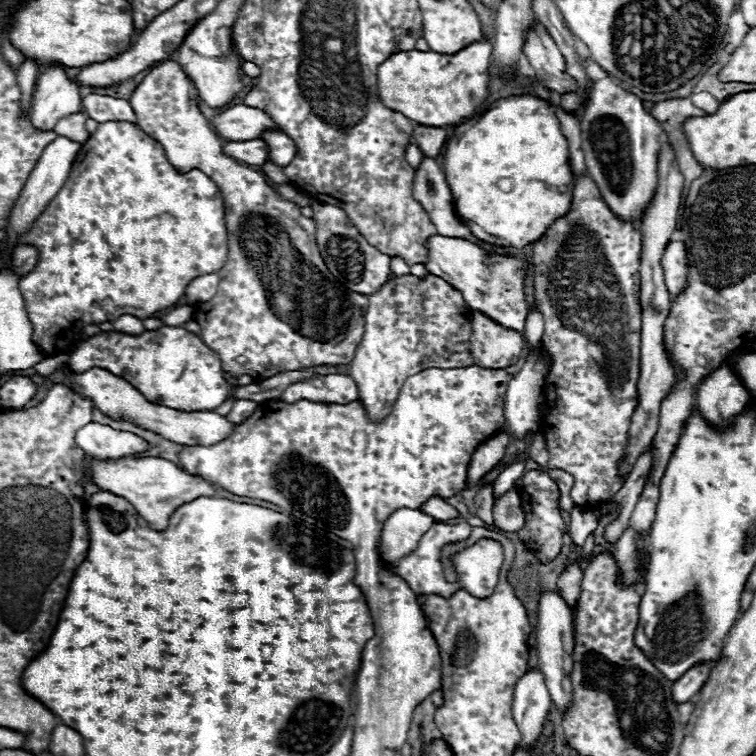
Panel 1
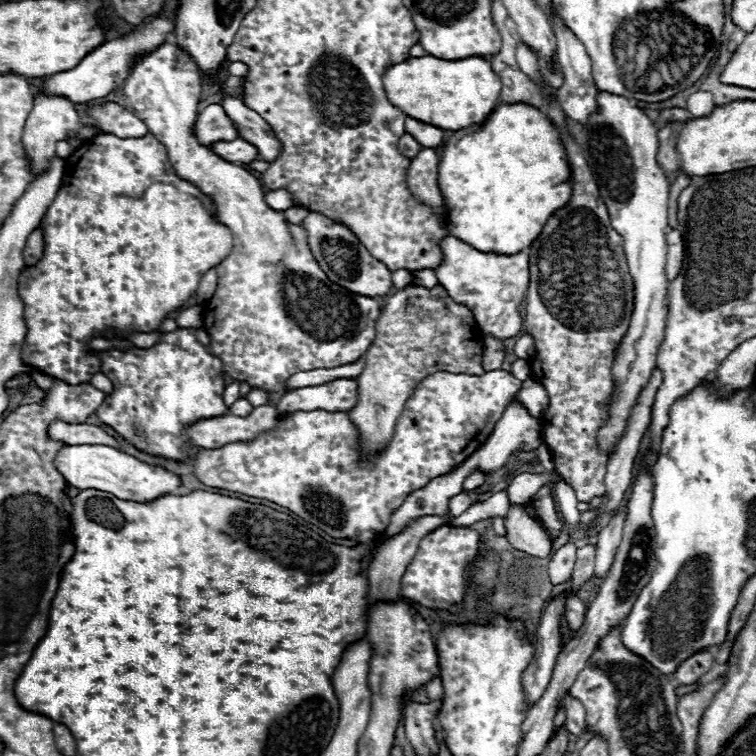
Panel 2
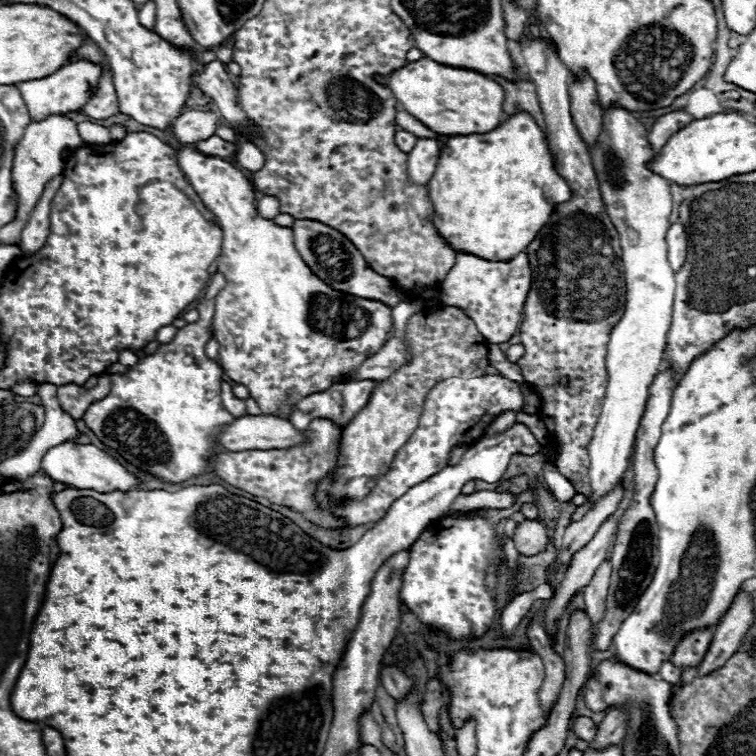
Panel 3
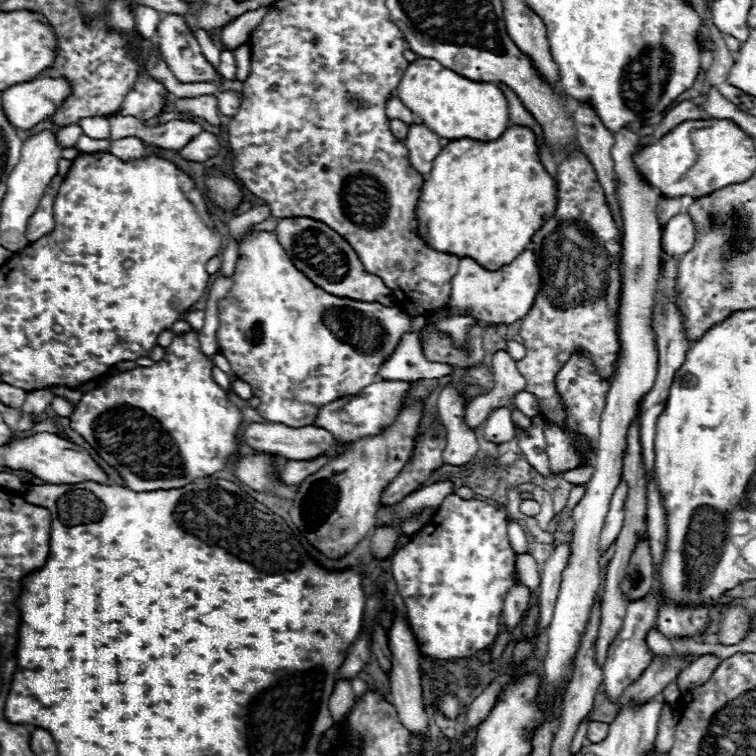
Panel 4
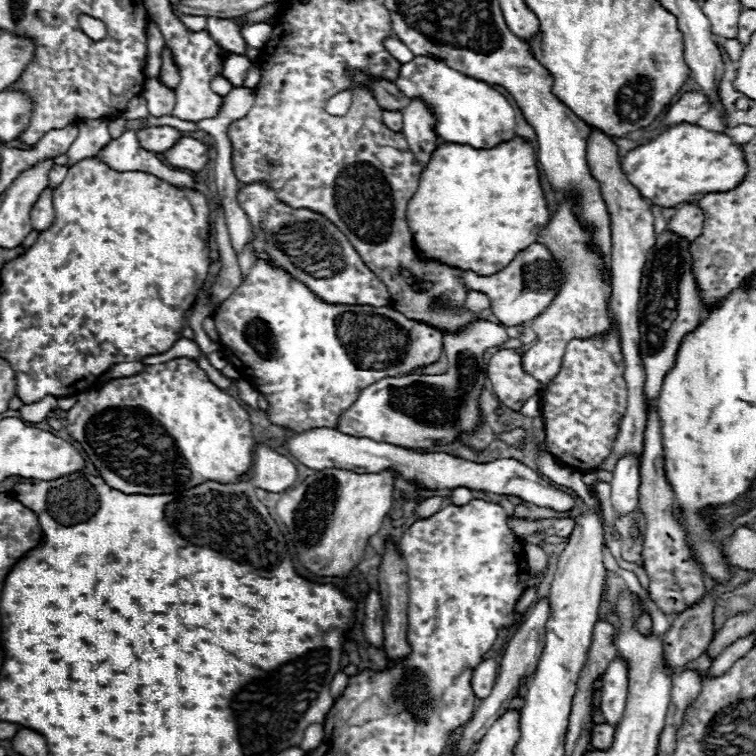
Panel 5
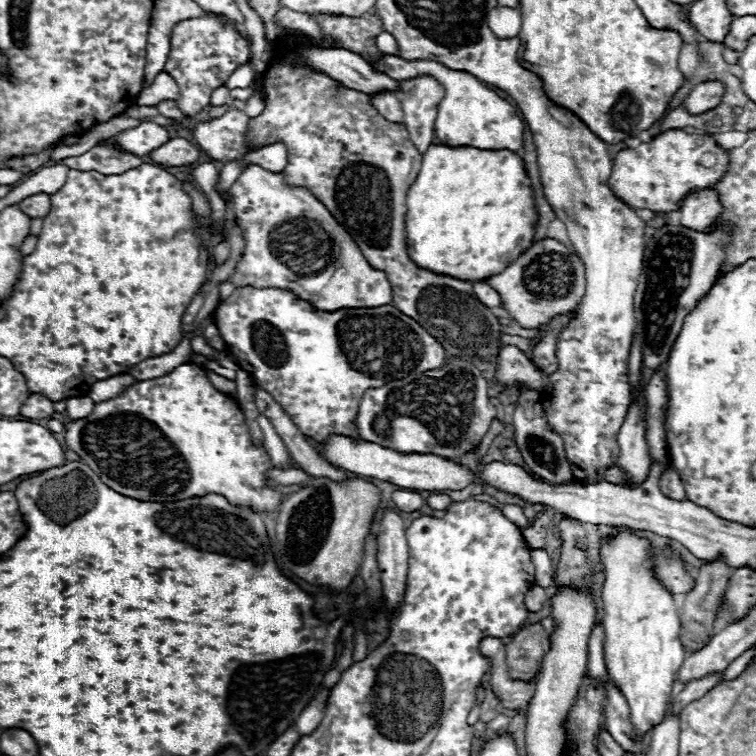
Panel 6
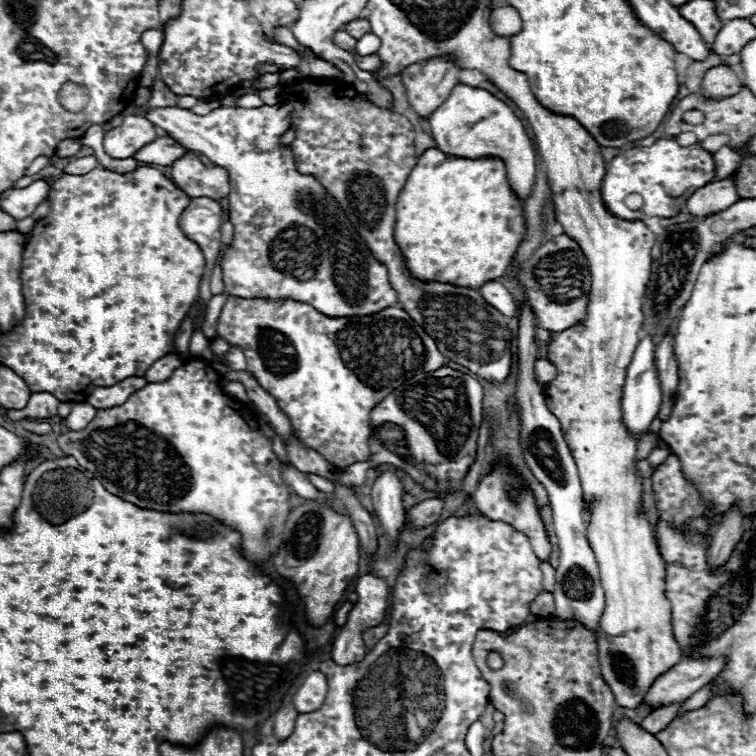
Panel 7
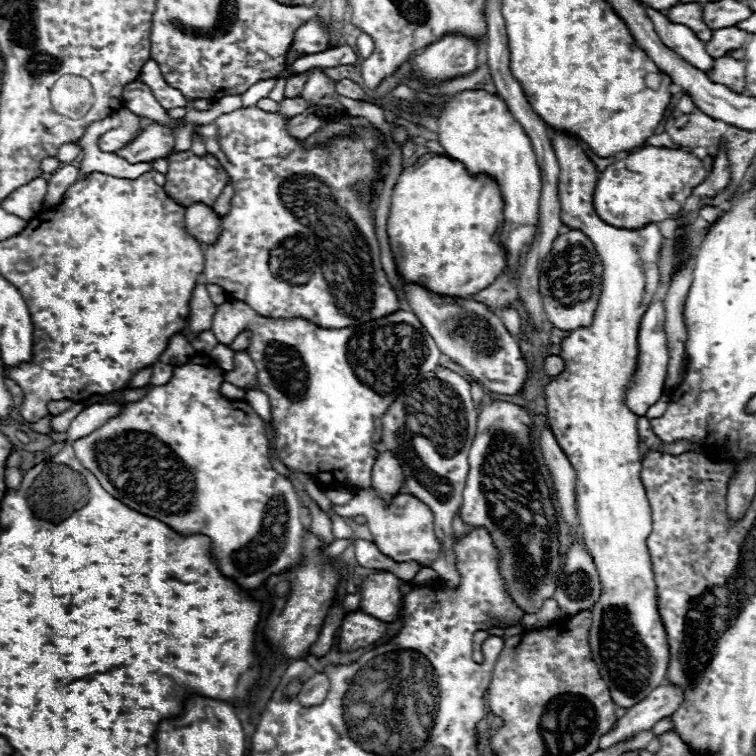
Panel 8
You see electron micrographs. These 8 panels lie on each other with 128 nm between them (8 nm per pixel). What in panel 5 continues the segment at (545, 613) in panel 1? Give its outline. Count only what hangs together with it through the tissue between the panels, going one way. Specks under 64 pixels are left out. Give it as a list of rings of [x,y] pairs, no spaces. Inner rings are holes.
[[[610,724],[592,726],[592,748],[594,750],[608,750],[614,742],[614,728]]]

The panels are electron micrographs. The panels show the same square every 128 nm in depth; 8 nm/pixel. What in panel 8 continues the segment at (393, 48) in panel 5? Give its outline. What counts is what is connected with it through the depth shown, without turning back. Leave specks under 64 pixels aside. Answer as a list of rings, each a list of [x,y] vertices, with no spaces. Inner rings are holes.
[[[360,34],[360,38],[358,38],[358,54],[362,58],[368,58],[368,54],[372,54],[372,48],[374,48],[372,38],[368,34]]]

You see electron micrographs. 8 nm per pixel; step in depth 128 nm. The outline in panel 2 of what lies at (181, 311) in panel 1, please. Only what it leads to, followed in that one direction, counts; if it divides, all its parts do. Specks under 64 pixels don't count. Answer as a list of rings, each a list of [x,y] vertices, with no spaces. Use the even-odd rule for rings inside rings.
[[[202,306],[186,308],[176,316],[176,322],[180,328],[202,328],[204,326],[204,308]]]

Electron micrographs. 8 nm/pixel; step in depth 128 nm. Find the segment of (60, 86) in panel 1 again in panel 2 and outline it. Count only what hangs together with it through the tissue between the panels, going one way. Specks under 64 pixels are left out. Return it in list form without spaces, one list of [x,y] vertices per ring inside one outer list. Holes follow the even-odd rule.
[[[40,94],[34,98],[34,108],[26,120],[24,134],[22,134],[22,146],[26,152],[26,158],[30,162],[30,170],[34,176],[40,176],[44,170],[48,170],[52,158],[54,158],[54,148],[58,140],[66,140],[68,136],[82,136],[84,140],[92,138],[90,130],[84,130],[84,124],[80,122],[76,114],[76,106],[62,98],[62,96],[46,96]]]

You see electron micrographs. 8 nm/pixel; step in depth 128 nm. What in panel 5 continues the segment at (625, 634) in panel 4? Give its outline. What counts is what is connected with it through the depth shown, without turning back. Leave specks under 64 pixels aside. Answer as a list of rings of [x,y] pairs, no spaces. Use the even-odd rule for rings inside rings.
[[[614,658],[604,672],[604,686],[600,688],[600,712],[610,726],[618,726],[624,714],[624,702],[628,692],[626,664],[620,658]]]

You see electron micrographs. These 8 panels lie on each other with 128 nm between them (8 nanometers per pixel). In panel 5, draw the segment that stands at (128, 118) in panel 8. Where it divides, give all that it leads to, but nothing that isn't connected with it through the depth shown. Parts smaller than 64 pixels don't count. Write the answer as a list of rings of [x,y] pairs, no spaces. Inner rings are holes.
[[[152,126],[136,130],[136,136],[140,138],[140,146],[144,146],[144,150],[156,150],[156,154],[160,154],[172,148],[182,138],[182,132],[170,126]]]

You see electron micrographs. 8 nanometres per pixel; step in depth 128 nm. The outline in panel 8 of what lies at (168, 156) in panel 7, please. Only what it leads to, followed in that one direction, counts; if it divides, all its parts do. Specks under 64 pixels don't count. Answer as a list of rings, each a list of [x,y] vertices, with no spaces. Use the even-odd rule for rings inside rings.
[[[152,122],[150,126],[142,128],[140,134],[128,146],[116,150],[114,154],[128,160],[130,164],[136,164],[168,156],[172,150],[174,150],[174,128]]]

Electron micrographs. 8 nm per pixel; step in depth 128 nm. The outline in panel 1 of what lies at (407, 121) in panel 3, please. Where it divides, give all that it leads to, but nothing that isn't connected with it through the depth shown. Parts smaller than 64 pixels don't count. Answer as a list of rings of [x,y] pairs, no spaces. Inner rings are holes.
[[[416,126],[412,132],[412,138],[426,156],[436,158],[446,142],[446,130],[434,128],[434,126]]]

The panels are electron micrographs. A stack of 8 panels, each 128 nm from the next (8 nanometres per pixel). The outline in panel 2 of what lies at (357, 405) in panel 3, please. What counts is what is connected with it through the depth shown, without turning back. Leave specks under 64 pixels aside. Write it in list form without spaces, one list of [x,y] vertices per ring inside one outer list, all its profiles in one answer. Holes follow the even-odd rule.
[[[340,378],[320,386],[296,388],[284,394],[276,406],[282,414],[294,414],[294,410],[344,410],[348,412],[358,402],[358,382]]]

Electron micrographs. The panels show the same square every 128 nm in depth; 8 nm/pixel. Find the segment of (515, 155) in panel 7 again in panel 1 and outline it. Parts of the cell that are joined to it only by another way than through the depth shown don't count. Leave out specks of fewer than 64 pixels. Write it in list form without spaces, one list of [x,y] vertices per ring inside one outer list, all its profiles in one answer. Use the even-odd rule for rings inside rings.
[[[482,38],[456,54],[436,54],[436,52],[398,52],[392,54],[386,62],[378,66],[378,96],[386,108],[402,112],[406,118],[422,126],[450,126],[460,124],[466,118],[480,114],[482,104],[488,100],[488,68],[490,68],[492,44],[488,38]]]

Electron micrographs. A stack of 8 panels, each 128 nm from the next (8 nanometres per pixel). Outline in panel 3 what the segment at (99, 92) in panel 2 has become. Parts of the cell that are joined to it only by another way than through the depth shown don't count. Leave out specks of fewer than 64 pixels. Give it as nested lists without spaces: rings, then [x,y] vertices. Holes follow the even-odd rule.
[[[80,60],[74,64],[66,64],[54,74],[40,78],[40,80],[30,80],[30,82],[20,82],[20,96],[24,98],[24,104],[28,106],[30,120],[36,118],[48,118],[48,114],[68,114],[78,110],[90,96],[92,88],[98,84],[100,76],[100,66]]]

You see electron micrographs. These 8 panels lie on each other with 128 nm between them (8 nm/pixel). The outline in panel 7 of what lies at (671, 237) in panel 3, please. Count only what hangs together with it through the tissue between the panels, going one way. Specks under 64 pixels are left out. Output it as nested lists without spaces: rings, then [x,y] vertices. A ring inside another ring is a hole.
[[[728,176],[724,180],[710,182],[708,186],[702,186],[700,190],[696,190],[686,200],[686,210],[690,214],[694,214],[696,218],[698,216],[700,218],[706,218],[708,214],[726,210],[736,200],[738,200],[738,194],[736,194],[736,186],[734,186],[734,178]]]

